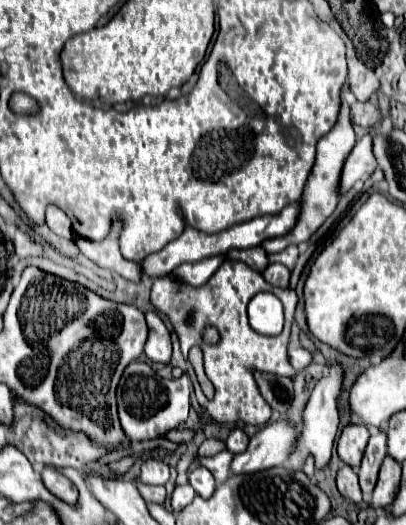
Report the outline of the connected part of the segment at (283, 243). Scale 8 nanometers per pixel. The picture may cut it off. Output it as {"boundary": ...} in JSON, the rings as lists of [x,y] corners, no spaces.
{"boundary":[[[344,83],[342,87],[342,93],[340,93],[340,99],[342,99],[342,105],[340,105],[340,119],[338,119],[338,125],[334,125],[320,141],[318,141],[318,151],[316,151],[316,163],[312,167],[312,173],[308,177],[308,183],[306,183],[306,189],[304,189],[304,195],[302,195],[302,211],[300,211],[300,217],[298,217],[298,223],[296,227],[282,235],[282,237],[274,237],[274,239],[268,239],[262,243],[262,247],[268,251],[268,253],[278,253],[282,249],[286,249],[288,245],[298,245],[302,241],[308,241],[312,237],[312,233],[332,215],[332,211],[336,209],[336,203],[338,203],[338,177],[340,177],[340,171],[342,171],[342,165],[344,165],[344,159],[348,157],[348,153],[352,151],[354,147],[354,129],[352,129],[352,123],[350,123],[350,105],[344,97],[344,93],[348,91],[348,83]]]}

